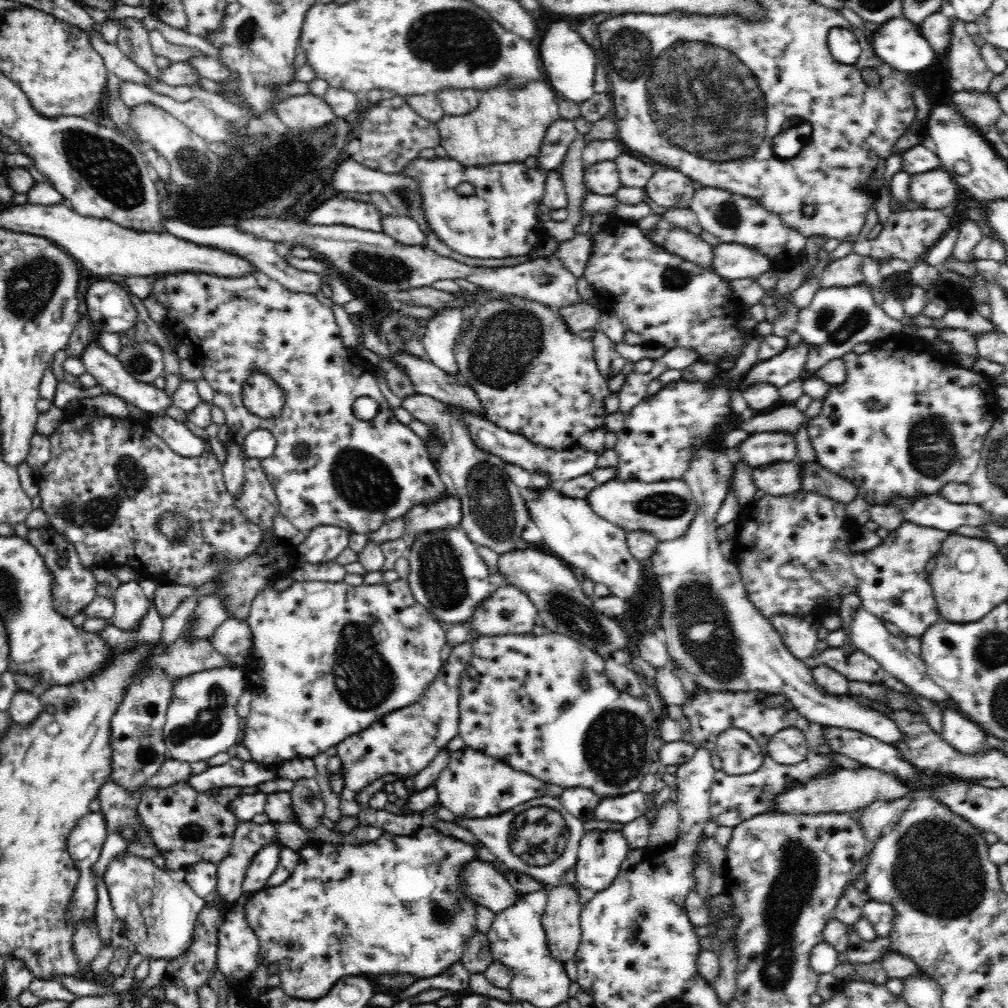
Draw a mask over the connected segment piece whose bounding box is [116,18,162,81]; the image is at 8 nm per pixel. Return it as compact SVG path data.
M123 18L116 22L119 28L117 45L124 55L138 64L152 79L162 81L160 69L155 63L152 46L149 41L149 32L138 18Z

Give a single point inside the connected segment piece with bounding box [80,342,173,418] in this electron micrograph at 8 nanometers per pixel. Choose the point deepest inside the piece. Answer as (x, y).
(109, 372)

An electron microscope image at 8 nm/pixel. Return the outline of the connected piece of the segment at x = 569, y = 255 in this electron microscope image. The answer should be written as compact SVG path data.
M579 235L559 244L554 257L559 258L563 266L577 278L583 277L590 260L591 237Z

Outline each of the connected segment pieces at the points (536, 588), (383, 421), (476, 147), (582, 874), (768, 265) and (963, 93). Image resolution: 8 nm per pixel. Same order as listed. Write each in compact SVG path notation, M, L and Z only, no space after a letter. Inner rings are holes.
M531 546L527 550L516 550L499 556L498 576L504 576L506 584L516 585L536 605L543 626L552 632L571 636L574 640L586 644L592 650L597 649L604 659L612 657L615 650L626 650L628 636L614 617L602 615L596 610L593 599L582 589L582 581L577 580L570 566L557 556Z
M261 271L256 274L250 274L250 276L244 276L244 278L218 278L212 274L206 273L170 273L162 275L154 275L156 277L156 283L150 293L150 296L156 298L166 310L168 315L166 318L166 324L177 337L180 343L188 345L189 358L198 363L201 366L203 378L208 381L208 384L214 390L213 405L224 411L226 415L225 424L227 424L230 432L230 438L234 443L243 446L245 444L245 438L247 434L250 434L253 430L264 429L270 431L276 439L275 454L272 458L261 459L263 471L267 474L270 484L272 484L275 493L277 494L281 512L298 530L308 532L316 526L332 525L345 528L347 531L357 532L358 534L368 535L369 533L376 532L384 523L389 520L398 519L401 516L407 514L407 512L416 505L430 504L435 500L441 499L448 495L446 485L442 483L442 480L438 476L437 464L431 461L431 457L428 454L425 441L420 438L409 426L402 424L392 413L388 400L382 395L379 384L377 383L377 377L374 375L373 370L364 363L362 358L359 358L357 353L346 348L340 335L340 330L334 319L333 311L321 304L315 296L312 294L302 292L291 292L284 288L283 284L278 283L276 280L269 278ZM254 371L260 371L260 373L266 373L278 383L278 387L285 393L285 406L282 413L277 418L262 419L248 411L244 407L242 388L246 380L250 378ZM360 396L368 396L374 398L378 402L379 410L378 414L372 418L372 420L360 420L354 413L352 413L352 406L356 401L356 398ZM298 444L305 444L308 447L308 452L305 457L296 455L296 446Z
M547 80L528 81L523 87L510 87L500 85L480 90L481 95L478 106L468 114L460 116L444 115L436 121L442 145L450 159L457 160L460 164L470 167L487 167L492 164L506 164L507 162L522 163L528 157L536 158L540 152L541 140L547 128L557 118L561 117L558 103L555 101L554 88Z
M585 832L575 862L578 885L602 892L619 876L620 864L632 849L622 832Z
M720 243L713 246L714 264L712 264L712 273L724 278L726 281L737 280L740 278L758 278L762 274L774 269L775 262L772 259L760 254L751 246L743 244Z
M970 90L952 91L951 100L962 117L974 128L995 126L1003 114L997 98L988 92L978 93Z

